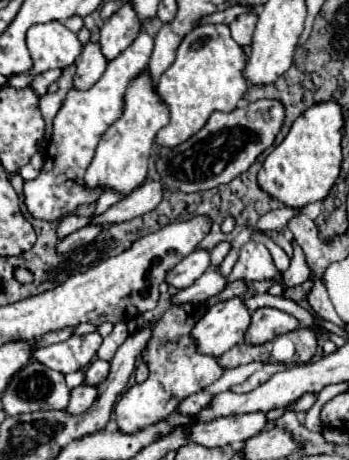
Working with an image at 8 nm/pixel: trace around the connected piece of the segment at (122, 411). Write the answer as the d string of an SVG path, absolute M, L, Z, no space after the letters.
M172 304L166 314L158 320L158 324L152 330L152 338L142 352L142 360L148 364L150 376L140 386L132 386L116 404L114 414L118 422L120 432L138 432L146 426L152 426L160 420L164 420L168 414L176 412L180 402L186 400L190 394L196 394L204 390L206 386L214 384L222 374L224 368L218 364L214 356L200 354L196 348L196 340L192 340L192 324L200 316L204 316L206 306L198 306L194 310L186 310L184 304Z

